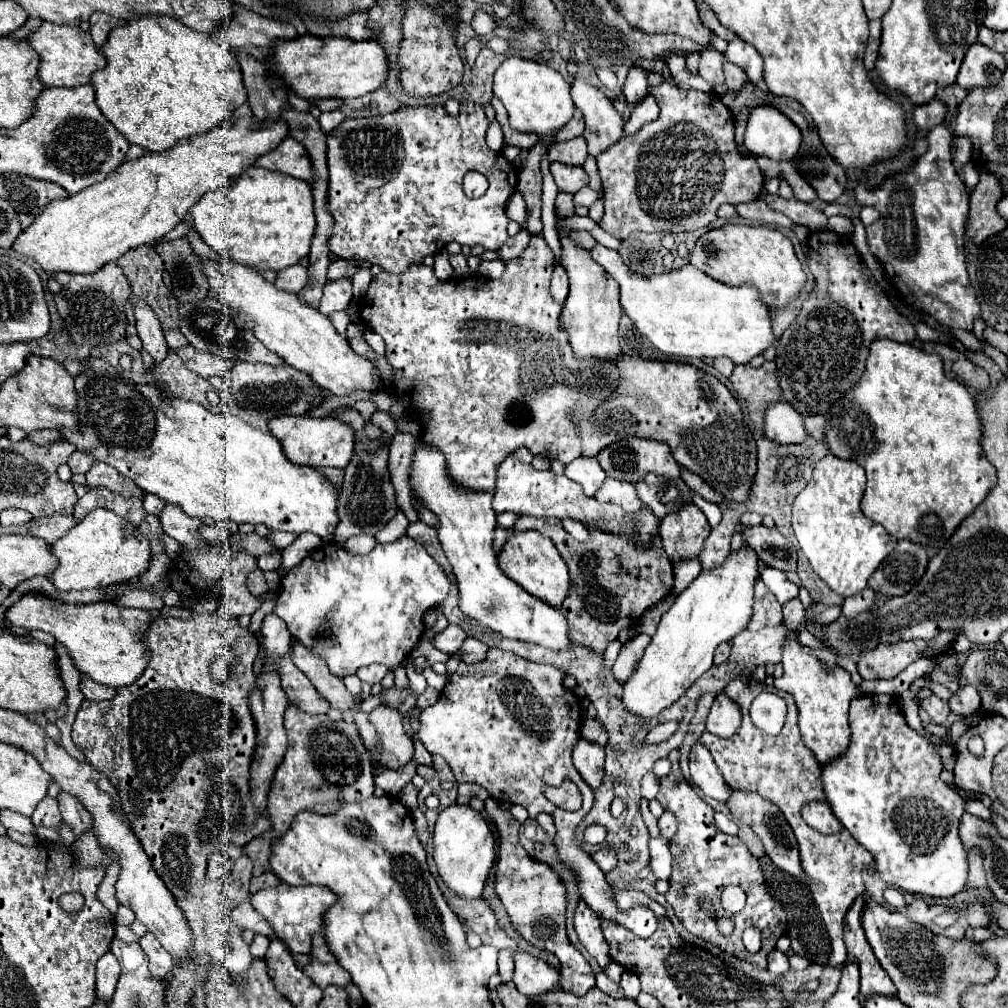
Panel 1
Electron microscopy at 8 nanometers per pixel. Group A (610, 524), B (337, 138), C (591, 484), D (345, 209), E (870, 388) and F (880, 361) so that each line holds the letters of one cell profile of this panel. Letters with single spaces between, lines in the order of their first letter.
A
B D
C
E F

